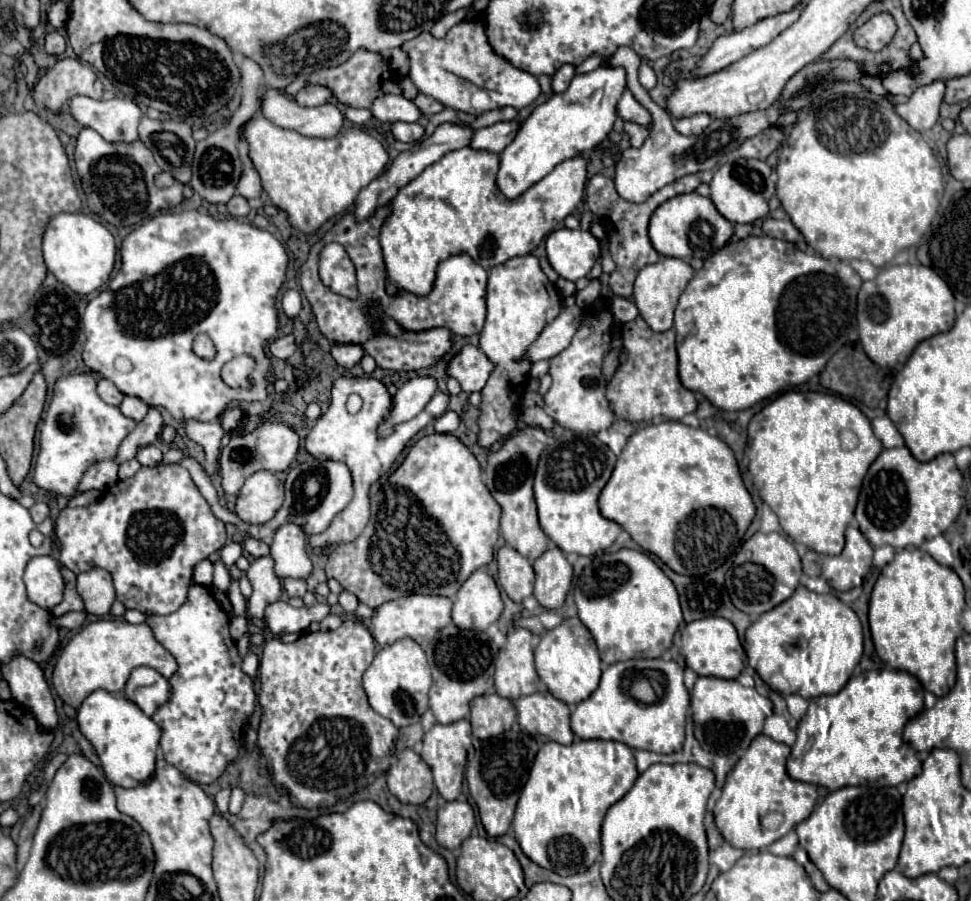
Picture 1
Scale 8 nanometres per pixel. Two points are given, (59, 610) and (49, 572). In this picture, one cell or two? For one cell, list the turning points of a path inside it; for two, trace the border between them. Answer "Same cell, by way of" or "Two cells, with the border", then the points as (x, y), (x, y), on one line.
Two cells, with the border (51, 611), (55, 606), (57, 606), (57, 604), (59, 604), (59, 602), (61, 602), (64, 596), (65, 583), (60, 571), (60, 565)

